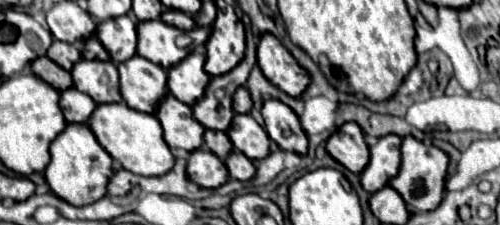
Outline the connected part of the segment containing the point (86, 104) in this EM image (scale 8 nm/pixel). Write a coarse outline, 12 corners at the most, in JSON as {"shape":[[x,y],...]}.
{"shape":[[77,88],[61,92],[59,106],[67,122],[83,124],[93,100]]}

